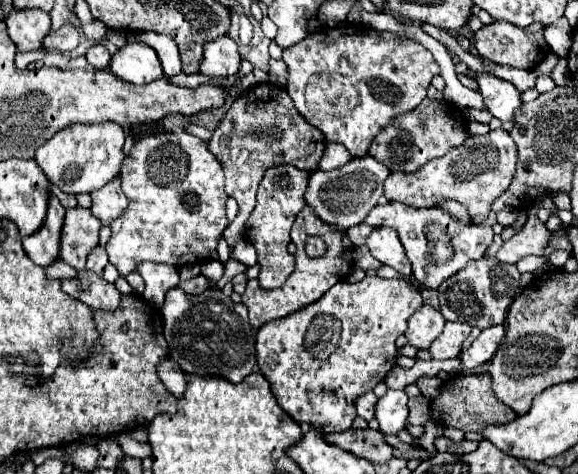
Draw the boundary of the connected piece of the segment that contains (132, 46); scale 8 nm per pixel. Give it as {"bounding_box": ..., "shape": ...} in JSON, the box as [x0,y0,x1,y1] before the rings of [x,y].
{"bounding_box":[110,42,162,84],"shape":[[[126,42],[110,60],[110,72],[130,84],[148,84],[162,78],[162,66],[156,52],[142,42]]]}

